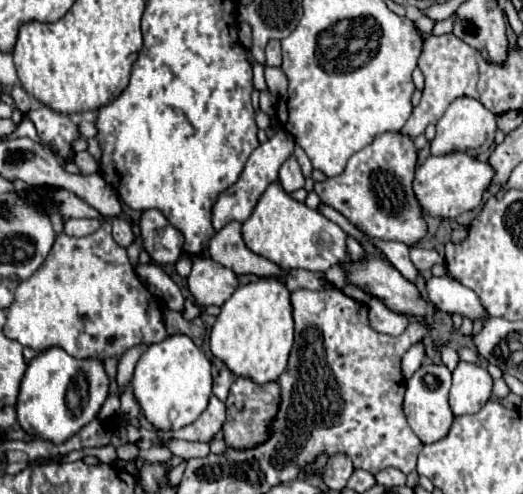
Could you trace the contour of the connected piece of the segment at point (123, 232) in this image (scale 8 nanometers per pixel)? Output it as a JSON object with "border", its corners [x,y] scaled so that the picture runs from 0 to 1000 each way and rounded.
{"border":[[[214,443],[214,476],[229,500],[245,500],[256,488],[256,472],[249,464],[249,451],[237,443]]]}

